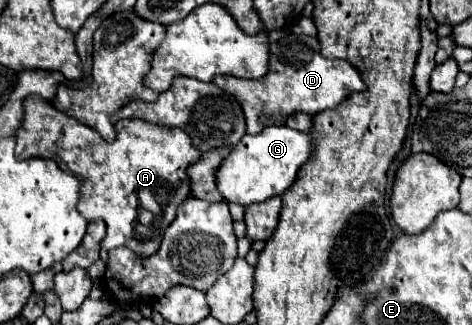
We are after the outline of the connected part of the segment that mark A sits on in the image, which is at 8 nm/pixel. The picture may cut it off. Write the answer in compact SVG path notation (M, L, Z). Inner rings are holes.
M30 95L24 99L24 117L16 131L16 157L54 159L60 169L72 173L76 179L82 181L82 199L78 201L78 211L88 221L102 219L106 223L106 237L102 239L101 248L110 251L116 247L128 247L138 255L152 255L160 247L164 229L174 221L178 205L190 197L186 165L192 165L200 157L200 153L192 149L192 143L188 141L188 135L182 129L158 127L154 123L144 123L142 119L122 119L114 125L114 129L116 141L106 143L94 129L54 109L50 101L38 95ZM140 207L150 209L154 215L140 215Z

